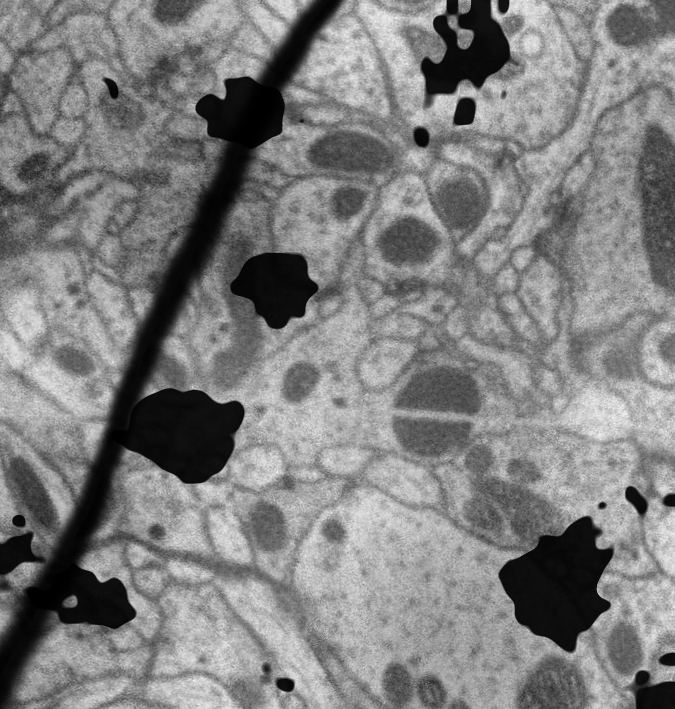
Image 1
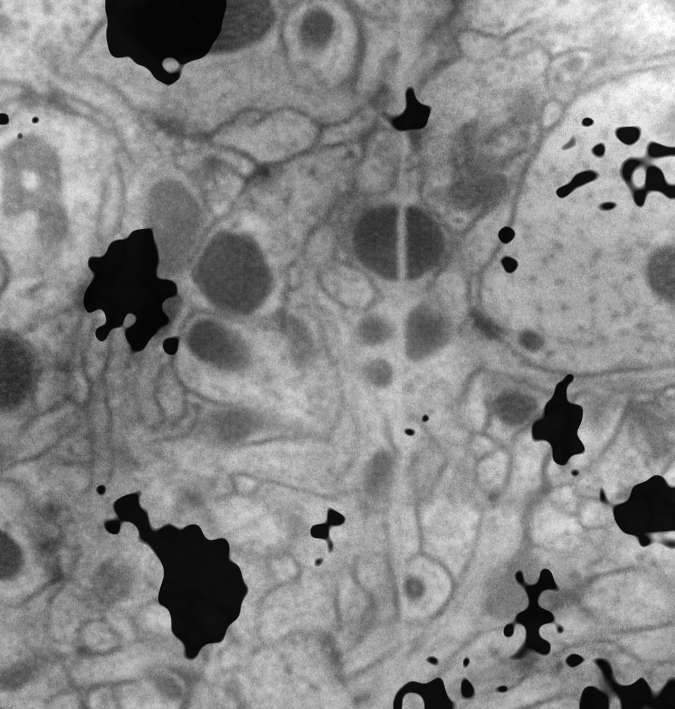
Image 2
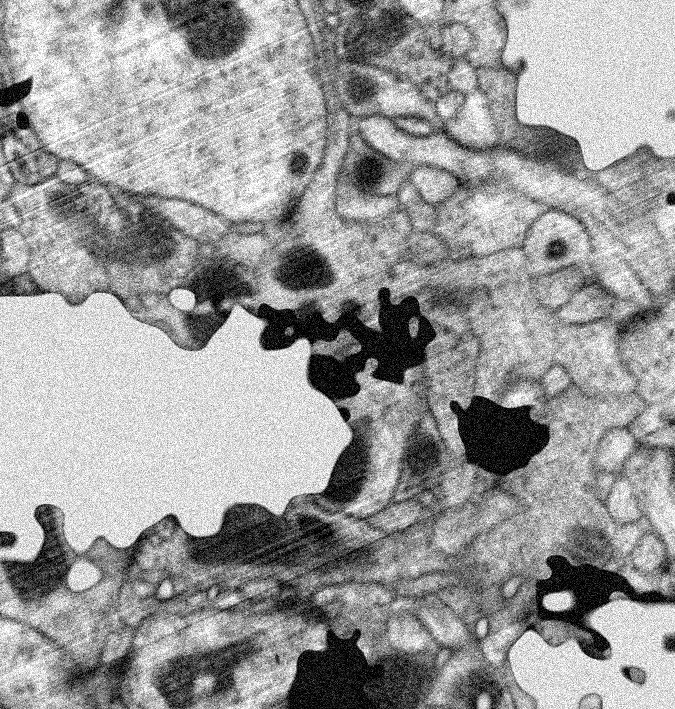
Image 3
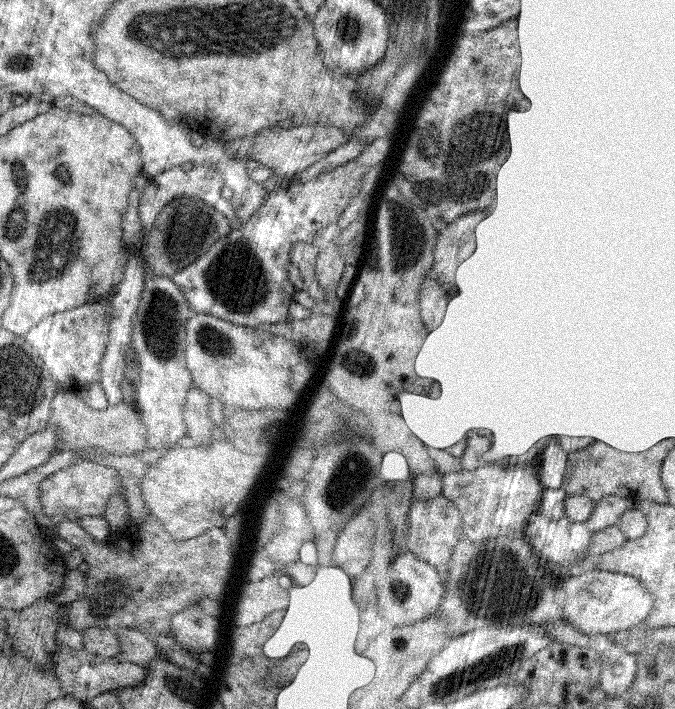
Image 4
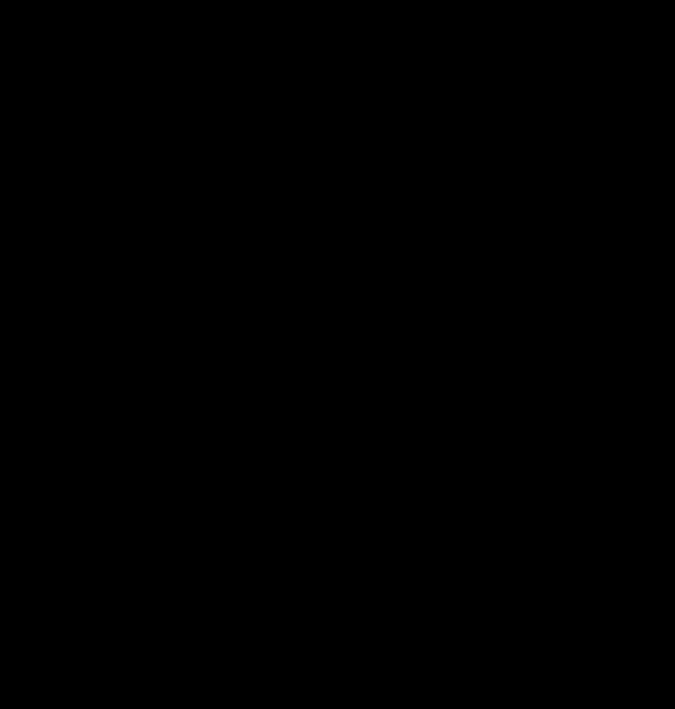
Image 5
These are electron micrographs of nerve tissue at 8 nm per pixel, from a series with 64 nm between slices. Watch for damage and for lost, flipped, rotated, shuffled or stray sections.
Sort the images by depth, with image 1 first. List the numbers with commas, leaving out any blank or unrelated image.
1, 4, 2, 3

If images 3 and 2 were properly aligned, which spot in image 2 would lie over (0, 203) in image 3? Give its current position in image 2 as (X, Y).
(531, 39)

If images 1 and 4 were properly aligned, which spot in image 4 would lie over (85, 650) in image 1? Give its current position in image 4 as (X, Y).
(653, 558)

